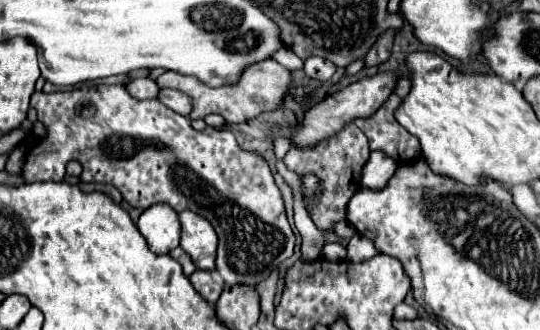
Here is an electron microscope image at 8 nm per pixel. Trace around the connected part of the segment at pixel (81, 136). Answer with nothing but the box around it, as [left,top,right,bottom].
[25,85,295,285]

